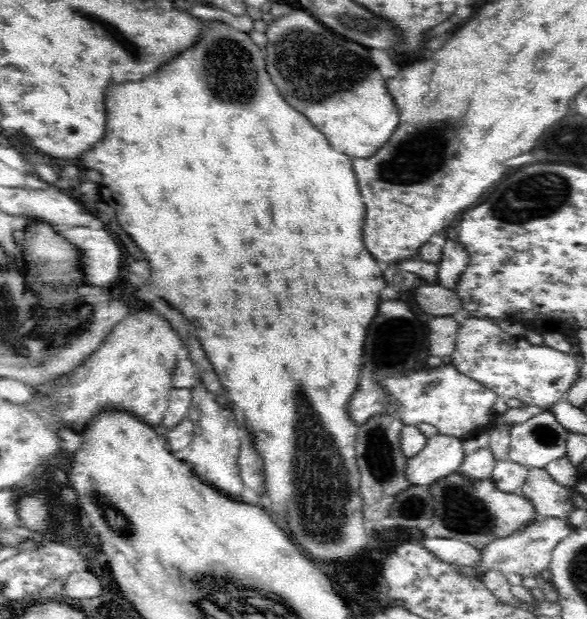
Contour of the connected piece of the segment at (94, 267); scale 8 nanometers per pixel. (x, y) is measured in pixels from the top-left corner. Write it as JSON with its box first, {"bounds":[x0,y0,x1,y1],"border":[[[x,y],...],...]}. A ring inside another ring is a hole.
{"bounds":[60,227,121,285],"border":[[[75,227],[60,232],[73,245],[83,249],[85,279],[89,285],[113,283],[121,271],[121,245],[103,229]]]}

